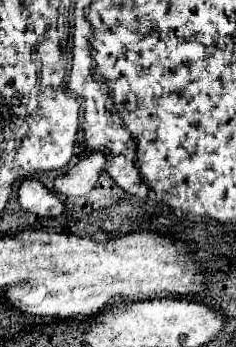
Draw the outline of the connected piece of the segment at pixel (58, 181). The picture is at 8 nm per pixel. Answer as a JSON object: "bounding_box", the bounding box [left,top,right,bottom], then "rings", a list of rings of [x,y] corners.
{"bounding_box":[54,153,104,197],"rings":[[[92,153],[66,171],[62,171],[54,179],[54,189],[56,193],[62,193],[66,197],[82,197],[92,191],[92,187],[98,181],[98,175],[104,167],[104,155],[102,153]]]}

